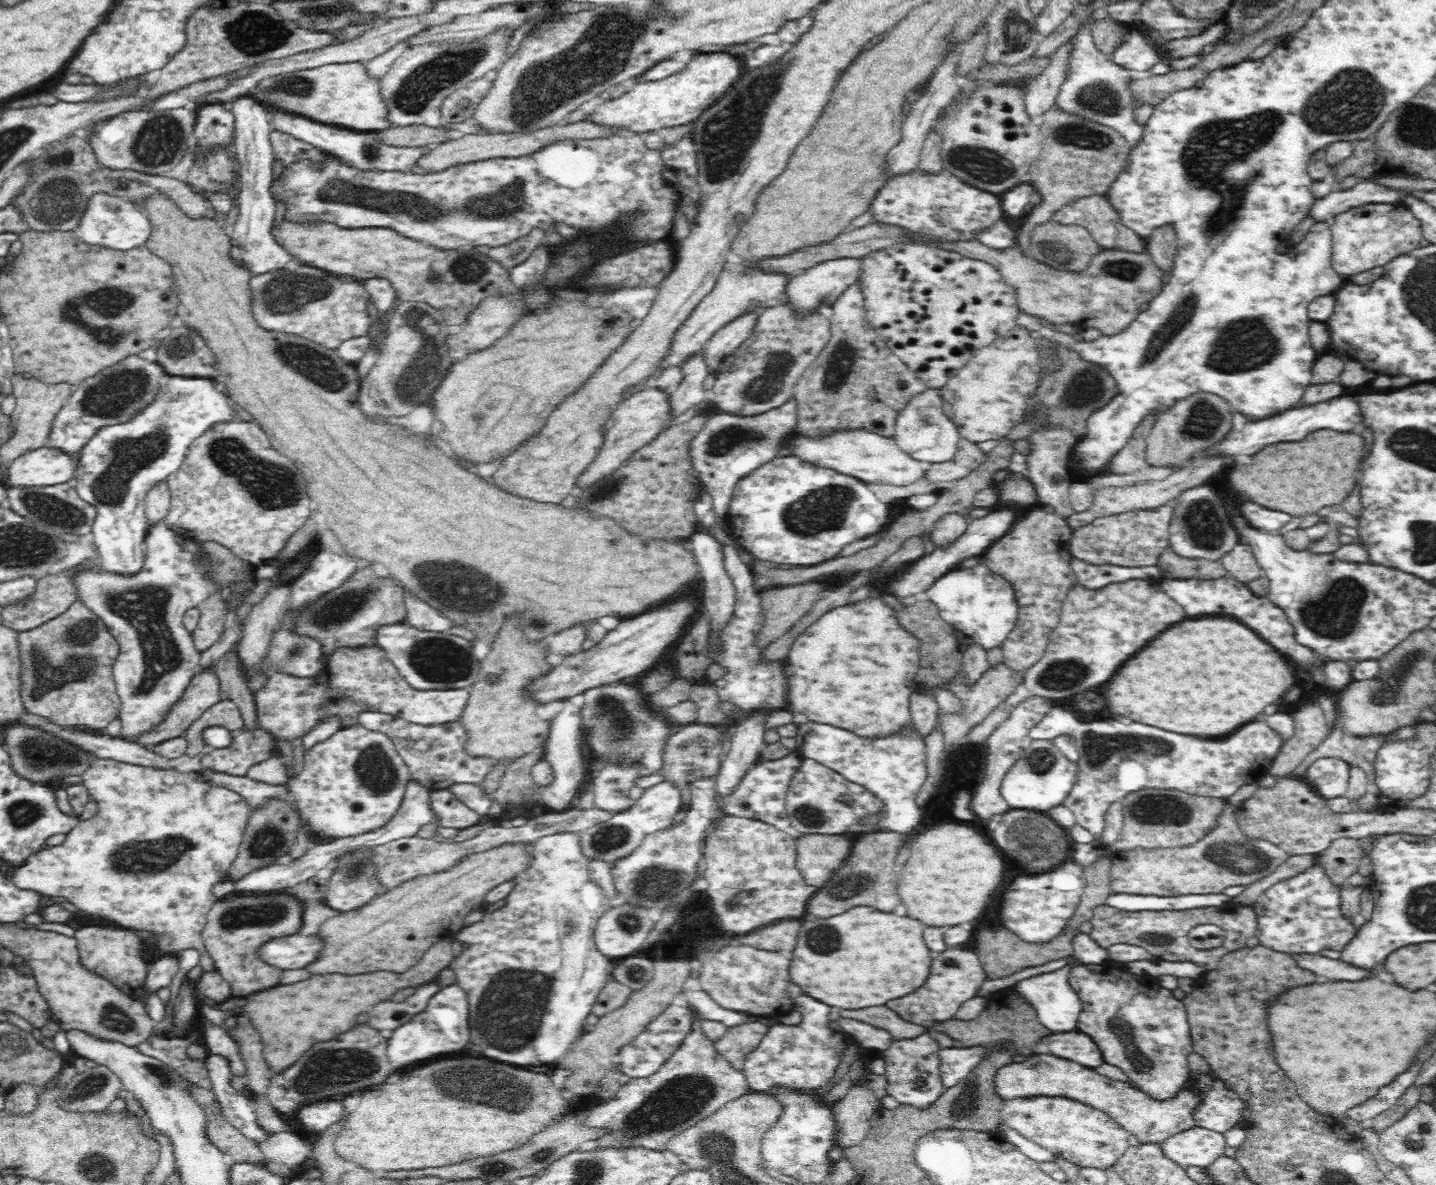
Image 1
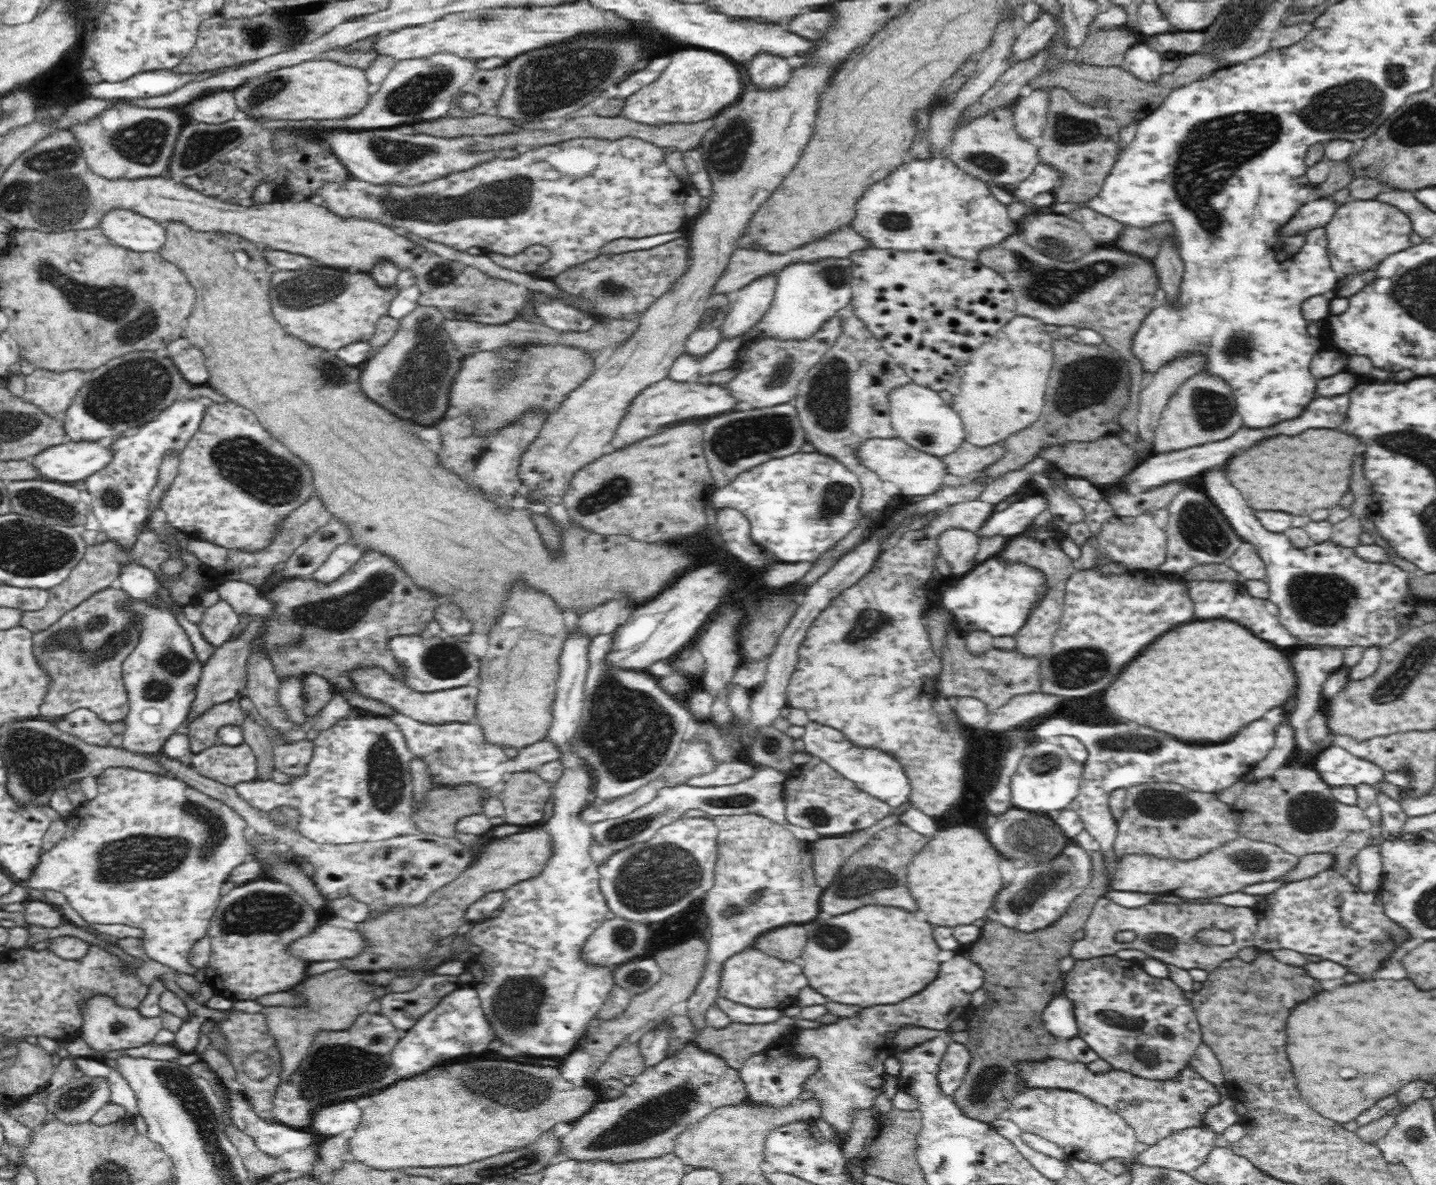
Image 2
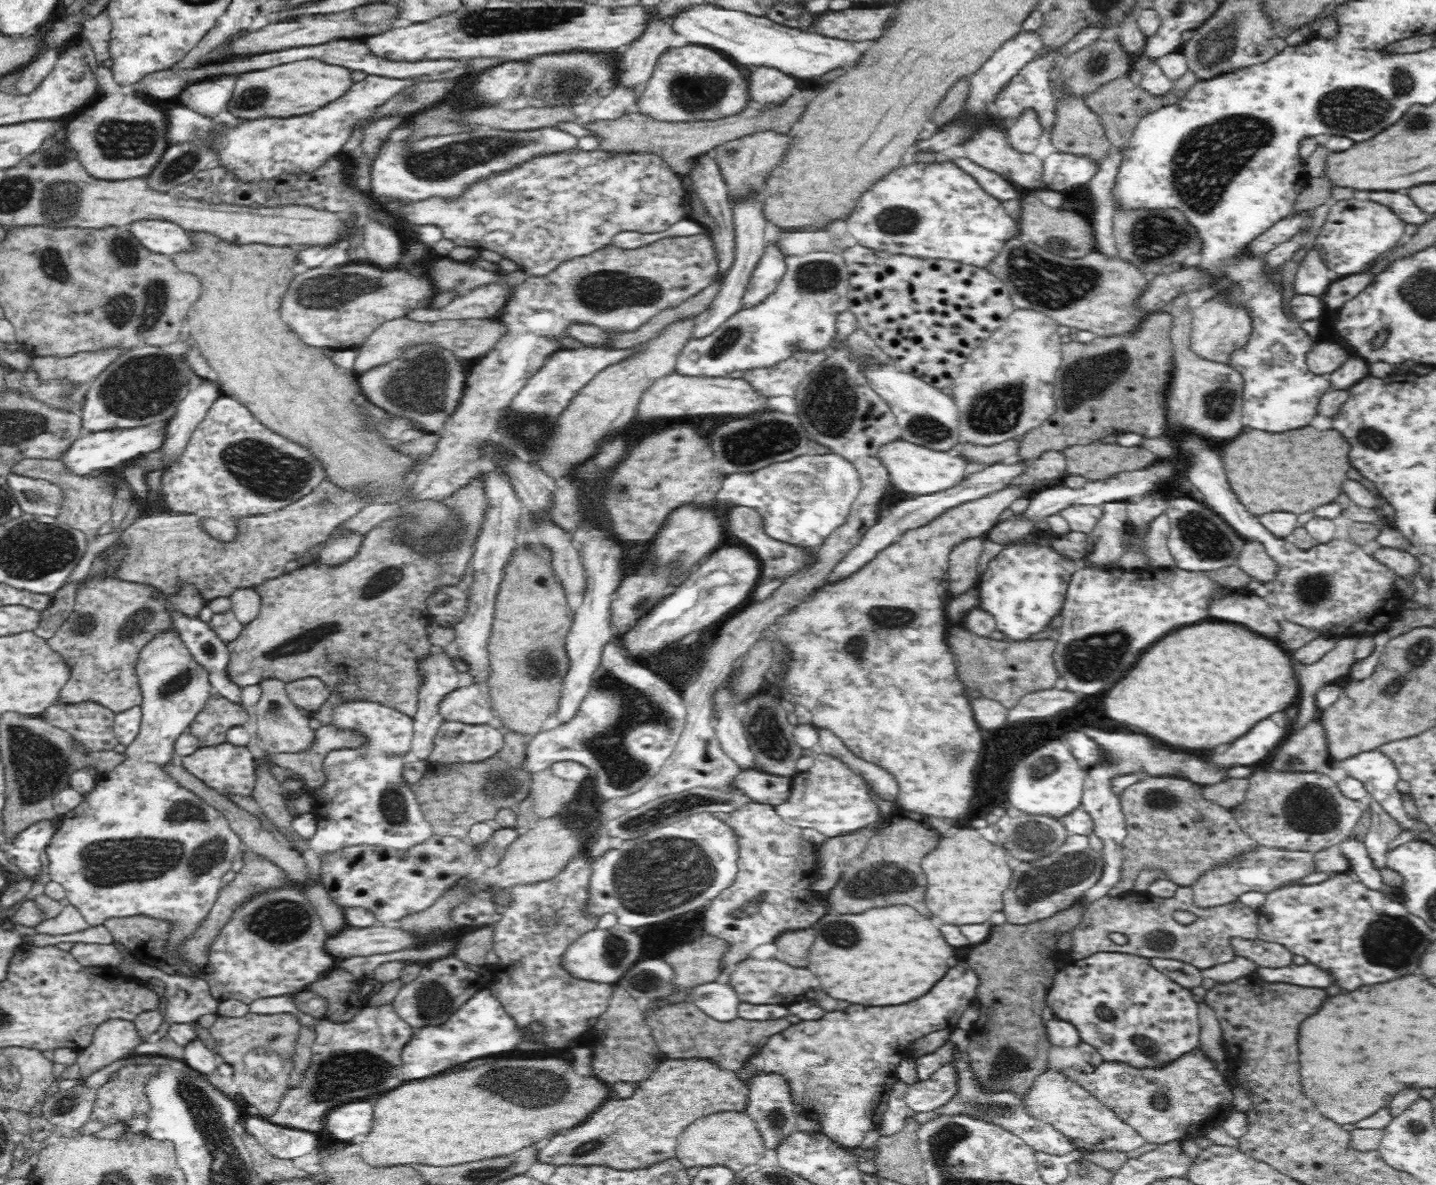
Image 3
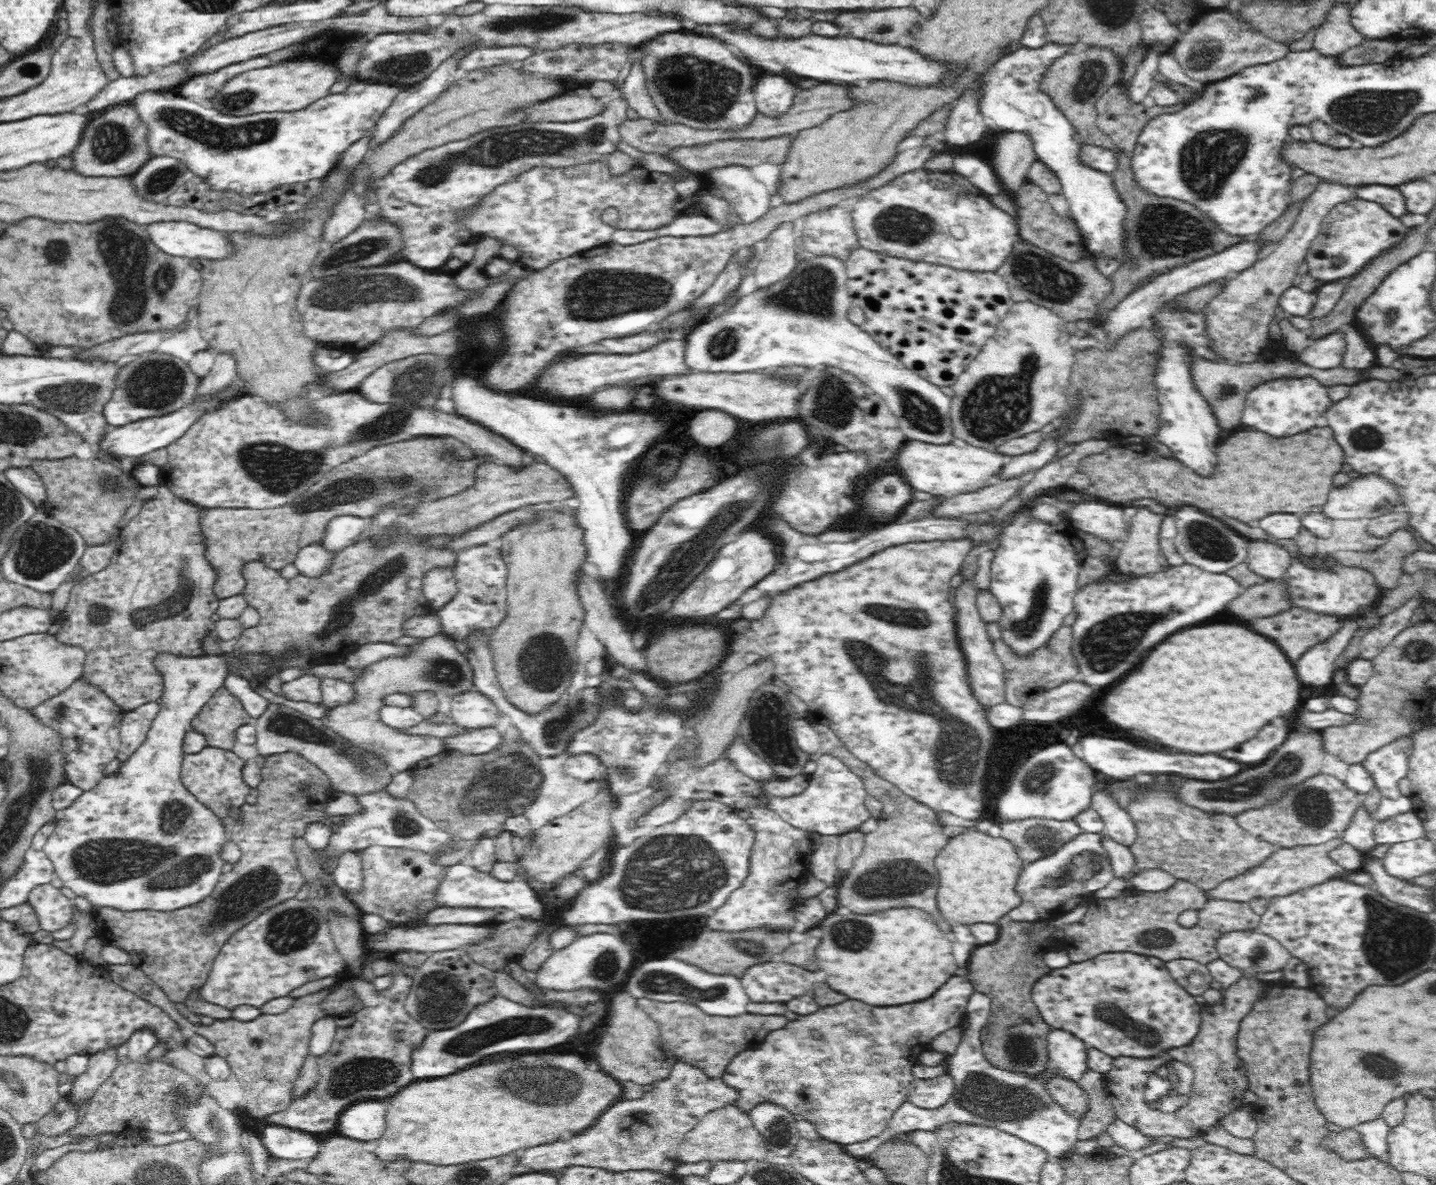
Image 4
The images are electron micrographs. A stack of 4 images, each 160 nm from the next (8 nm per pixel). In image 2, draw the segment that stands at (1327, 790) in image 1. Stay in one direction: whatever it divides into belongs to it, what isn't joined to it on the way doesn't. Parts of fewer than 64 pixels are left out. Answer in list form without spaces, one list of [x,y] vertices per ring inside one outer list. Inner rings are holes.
[[[1336,746],[1318,752],[1311,767],[1320,775],[1321,781],[1332,789],[1360,783],[1368,783],[1376,789],[1376,784],[1383,781],[1384,770],[1378,765],[1374,766]]]

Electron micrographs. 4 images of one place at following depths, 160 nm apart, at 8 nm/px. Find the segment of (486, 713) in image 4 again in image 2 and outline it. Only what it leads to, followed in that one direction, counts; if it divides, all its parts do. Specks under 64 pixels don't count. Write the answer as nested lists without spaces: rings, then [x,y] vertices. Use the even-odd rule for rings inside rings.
[[[358,665],[347,674],[354,693],[370,701],[378,701],[389,706],[394,712],[408,716],[422,724],[468,723],[474,721],[475,701],[478,688],[462,686],[436,692],[417,692],[410,688],[405,679],[392,676],[380,665]]]

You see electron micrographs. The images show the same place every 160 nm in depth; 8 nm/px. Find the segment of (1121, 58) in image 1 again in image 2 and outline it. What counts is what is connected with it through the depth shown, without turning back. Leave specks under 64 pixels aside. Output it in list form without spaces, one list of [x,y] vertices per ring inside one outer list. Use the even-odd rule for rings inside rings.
[[[1140,42],[1123,54],[1123,66],[1138,80],[1155,82],[1162,76],[1162,53]]]

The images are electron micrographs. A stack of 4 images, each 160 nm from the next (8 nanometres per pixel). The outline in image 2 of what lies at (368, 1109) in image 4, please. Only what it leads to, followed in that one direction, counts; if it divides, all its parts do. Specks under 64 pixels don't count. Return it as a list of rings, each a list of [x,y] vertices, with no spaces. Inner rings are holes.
[[[342,1102],[334,1106],[318,1108],[311,1114],[312,1128],[318,1132],[318,1138],[334,1136],[342,1132],[350,1132],[346,1128],[354,1128],[360,1120],[360,1110],[354,1102]]]

